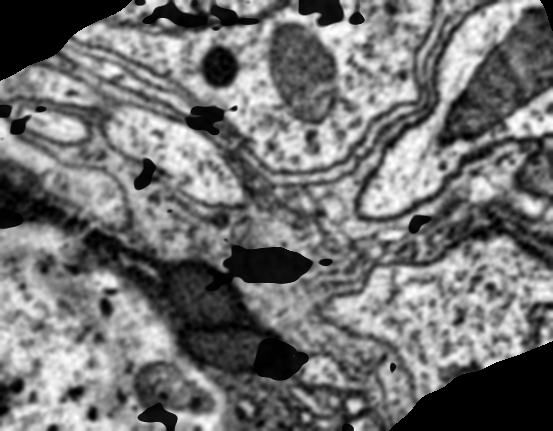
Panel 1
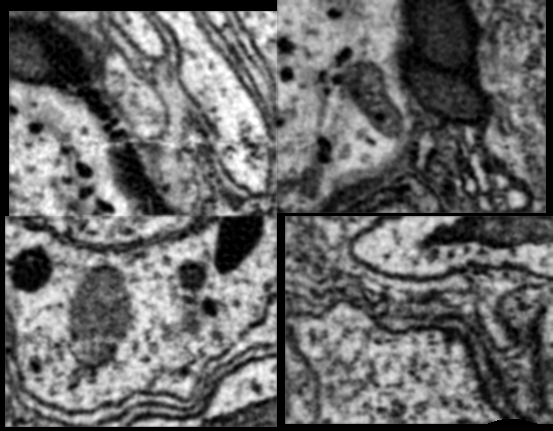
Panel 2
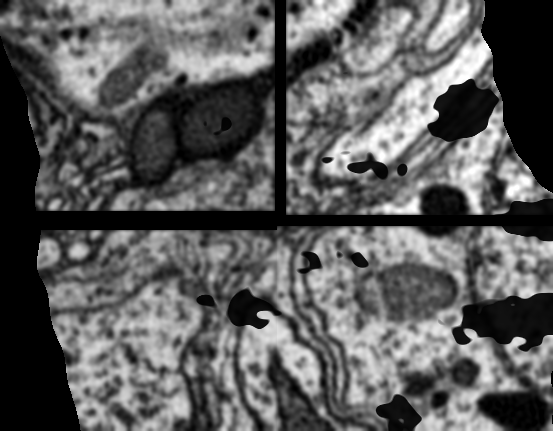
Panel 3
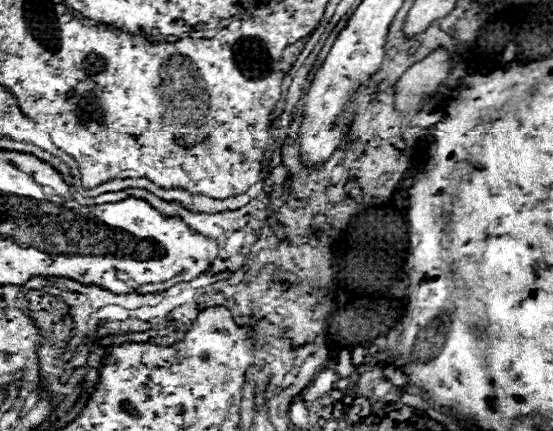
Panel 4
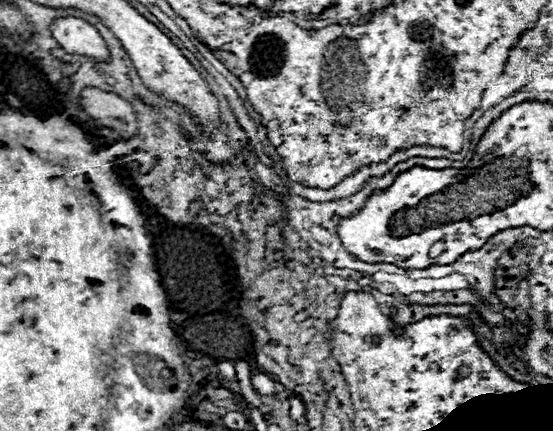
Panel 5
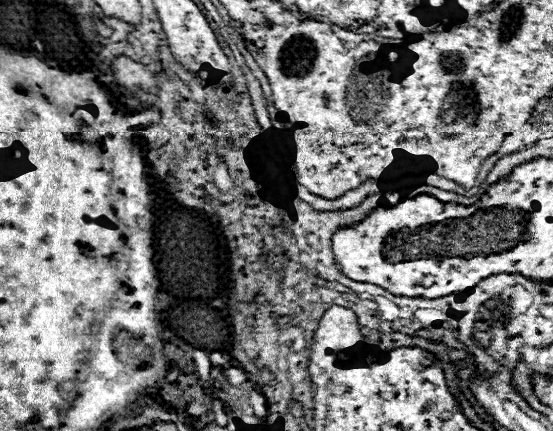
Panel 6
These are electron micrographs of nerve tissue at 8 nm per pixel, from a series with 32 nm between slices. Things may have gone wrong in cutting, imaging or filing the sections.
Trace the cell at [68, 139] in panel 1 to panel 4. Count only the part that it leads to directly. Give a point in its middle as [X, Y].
[437, 2]

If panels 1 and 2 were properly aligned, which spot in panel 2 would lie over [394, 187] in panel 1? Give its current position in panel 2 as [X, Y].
[400, 244]

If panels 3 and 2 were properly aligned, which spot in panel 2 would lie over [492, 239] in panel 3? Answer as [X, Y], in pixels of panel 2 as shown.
[65, 218]

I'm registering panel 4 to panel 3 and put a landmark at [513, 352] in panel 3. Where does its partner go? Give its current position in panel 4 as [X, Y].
[100, 12]

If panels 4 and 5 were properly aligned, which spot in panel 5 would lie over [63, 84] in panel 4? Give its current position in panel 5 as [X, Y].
[459, 44]

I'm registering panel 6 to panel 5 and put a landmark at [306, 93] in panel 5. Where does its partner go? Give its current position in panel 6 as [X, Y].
[330, 102]

